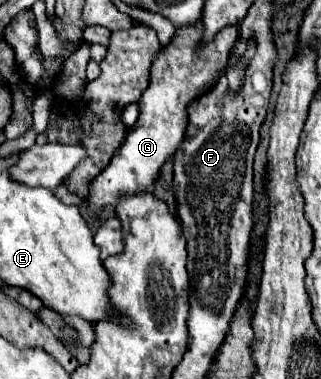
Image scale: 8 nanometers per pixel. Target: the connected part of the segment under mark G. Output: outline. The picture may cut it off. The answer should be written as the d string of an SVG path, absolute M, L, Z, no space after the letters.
M202 22L194 30L176 30L176 36L162 54L154 58L150 70L150 86L140 98L140 116L132 130L128 132L122 148L110 160L110 166L98 174L90 184L88 208L92 218L100 218L106 206L116 206L120 198L134 196L142 192L152 192L160 176L160 168L178 150L186 136L188 126L188 106L202 94L214 88L218 76L226 70L232 48L238 40L238 26L222 28L212 42L202 42Z

